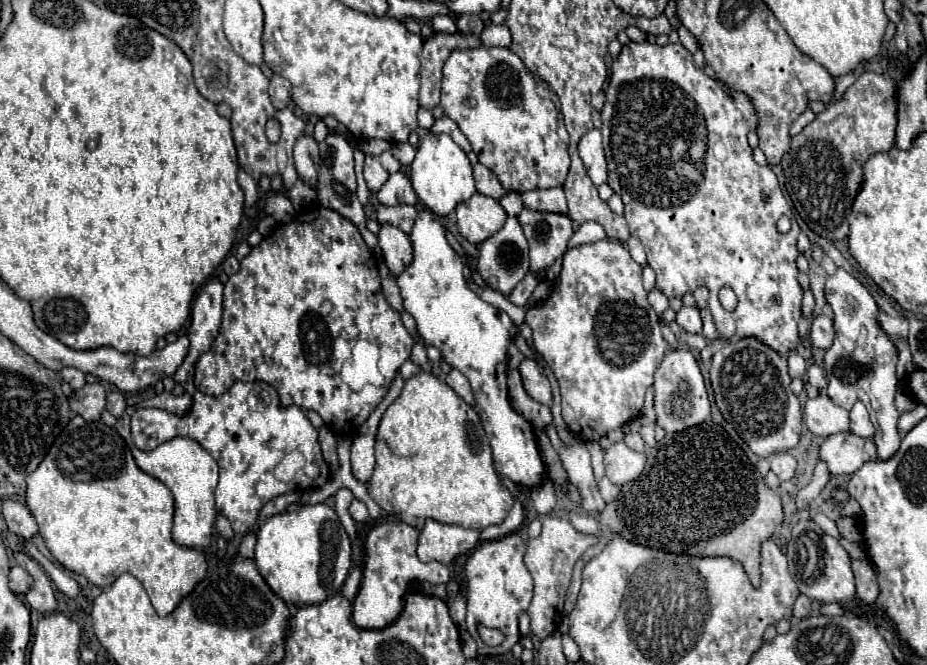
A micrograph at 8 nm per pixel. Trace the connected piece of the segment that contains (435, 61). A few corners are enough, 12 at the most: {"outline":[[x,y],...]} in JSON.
{"outline":[[447,33],[425,41],[419,105],[439,103],[441,69],[449,57]]}

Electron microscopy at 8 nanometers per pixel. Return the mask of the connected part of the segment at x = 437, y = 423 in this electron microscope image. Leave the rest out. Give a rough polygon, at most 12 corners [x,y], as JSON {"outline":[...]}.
{"outline":[[407,379],[367,483],[383,511],[485,529],[513,505],[479,415]]}

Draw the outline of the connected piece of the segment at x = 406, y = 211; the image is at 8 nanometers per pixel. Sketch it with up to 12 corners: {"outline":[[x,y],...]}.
{"outline":[[379,205],[377,221],[411,231],[417,207]]}

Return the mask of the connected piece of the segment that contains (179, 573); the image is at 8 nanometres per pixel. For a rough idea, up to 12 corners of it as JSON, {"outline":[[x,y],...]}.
{"outline":[[71,417],[27,475],[31,541],[161,617],[207,575],[171,491],[123,437]]}

